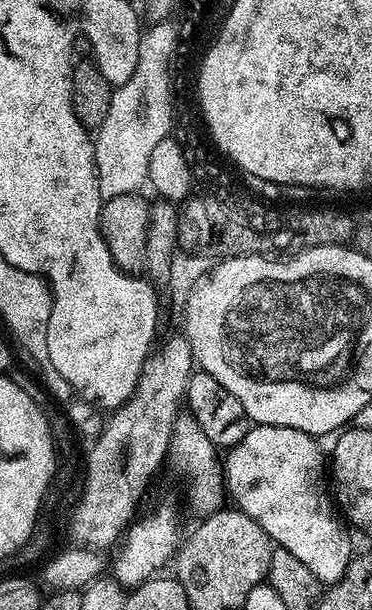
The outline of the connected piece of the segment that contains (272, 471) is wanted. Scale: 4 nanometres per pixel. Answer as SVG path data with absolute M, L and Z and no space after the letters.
M254 425L247 428L244 439L240 439L238 445L229 446L227 453L230 454L224 457L224 484L229 500L256 519L277 548L292 551L292 555L296 555L296 559L300 559L300 563L304 563L304 567L316 575L319 583L329 587L344 575L356 548L350 542L351 530L336 512L335 502L328 492L327 478L322 478L322 453L318 445L319 442L309 433L296 431L292 427Z

